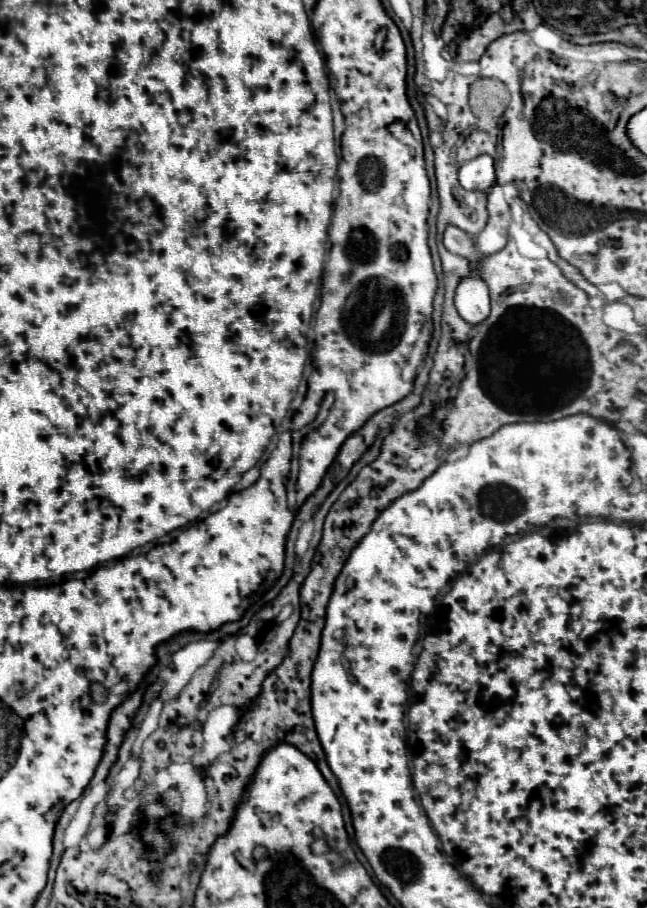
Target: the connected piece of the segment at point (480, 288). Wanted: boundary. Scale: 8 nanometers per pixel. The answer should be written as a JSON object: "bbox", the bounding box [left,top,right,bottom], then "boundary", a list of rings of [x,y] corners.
{"bbox":[454,276,490,324],"boundary":[[[470,276],[468,280],[460,282],[454,302],[456,302],[458,314],[468,324],[480,324],[490,316],[488,286],[478,276]]]}

